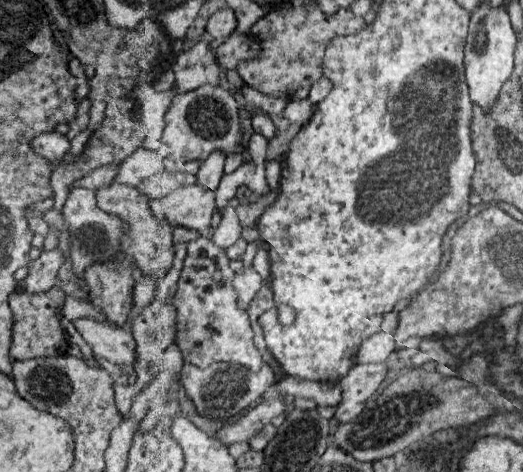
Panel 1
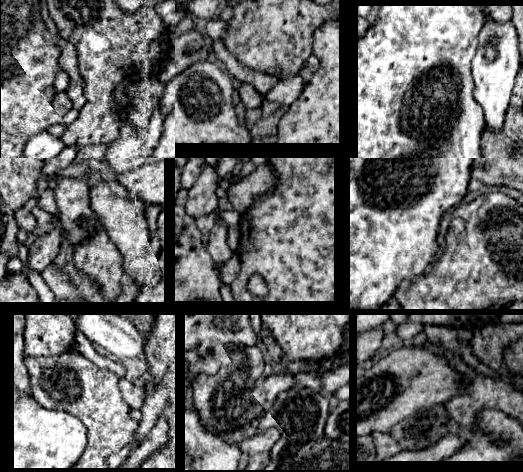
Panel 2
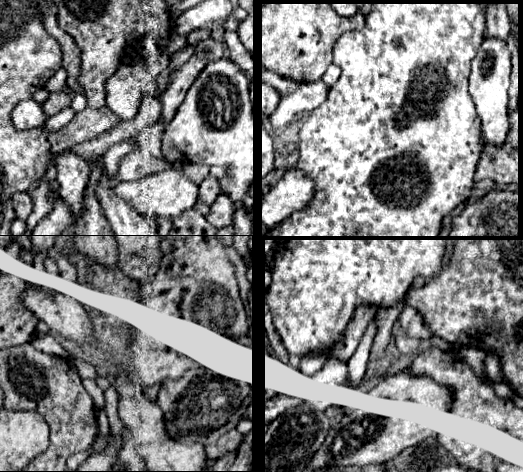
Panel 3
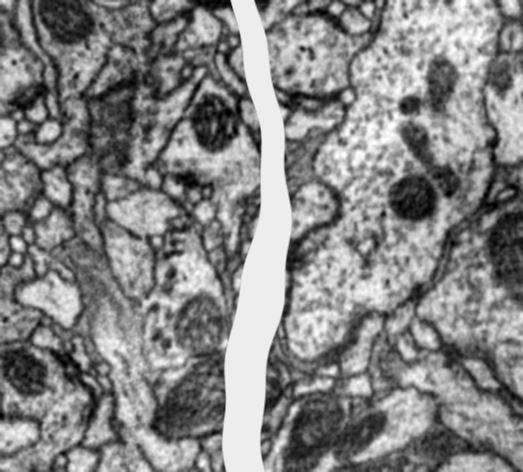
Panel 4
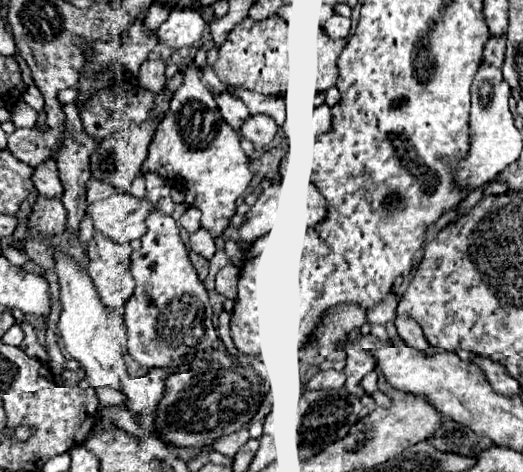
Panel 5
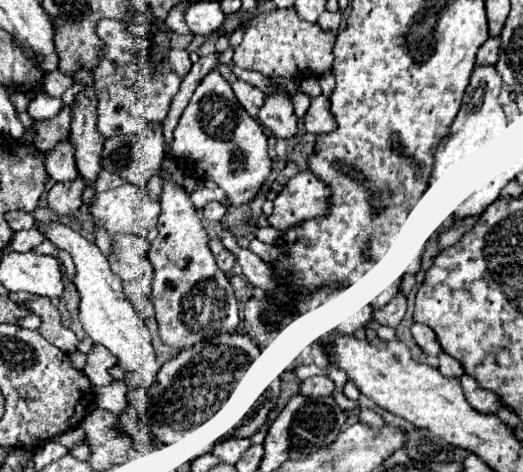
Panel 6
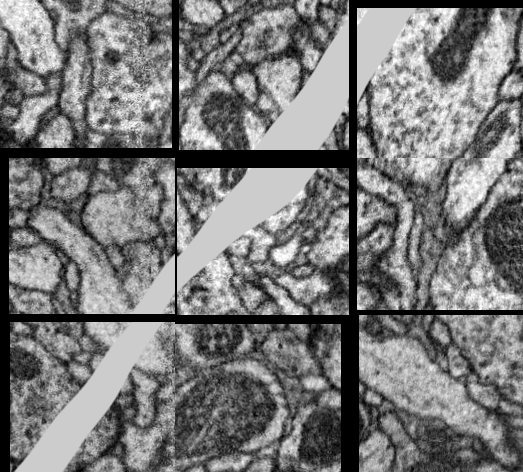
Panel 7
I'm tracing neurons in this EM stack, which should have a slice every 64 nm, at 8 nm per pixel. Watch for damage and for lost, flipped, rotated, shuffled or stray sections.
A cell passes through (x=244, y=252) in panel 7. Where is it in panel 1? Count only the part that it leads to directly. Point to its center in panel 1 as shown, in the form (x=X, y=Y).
(x=210, y=176)

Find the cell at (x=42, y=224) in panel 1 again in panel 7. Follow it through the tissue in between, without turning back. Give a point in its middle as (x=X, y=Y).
(x=17, y=218)

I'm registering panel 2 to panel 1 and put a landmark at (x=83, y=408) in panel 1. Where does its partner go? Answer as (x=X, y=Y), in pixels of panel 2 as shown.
(x=96, y=409)

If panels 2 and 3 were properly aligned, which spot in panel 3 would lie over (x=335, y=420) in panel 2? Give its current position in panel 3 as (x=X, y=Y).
(x=334, y=440)

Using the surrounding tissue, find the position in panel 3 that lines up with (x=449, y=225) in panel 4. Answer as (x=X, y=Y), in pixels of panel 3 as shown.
(x=436, y=210)

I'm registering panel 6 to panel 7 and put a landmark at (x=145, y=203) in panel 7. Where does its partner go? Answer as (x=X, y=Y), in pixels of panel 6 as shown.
(x=140, y=201)

